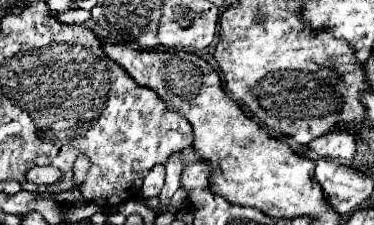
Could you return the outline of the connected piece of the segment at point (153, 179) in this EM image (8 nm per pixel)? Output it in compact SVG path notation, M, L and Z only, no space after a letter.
M155 166L155 170L151 170L143 182L143 198L153 198L159 196L161 188L165 184L165 166Z

